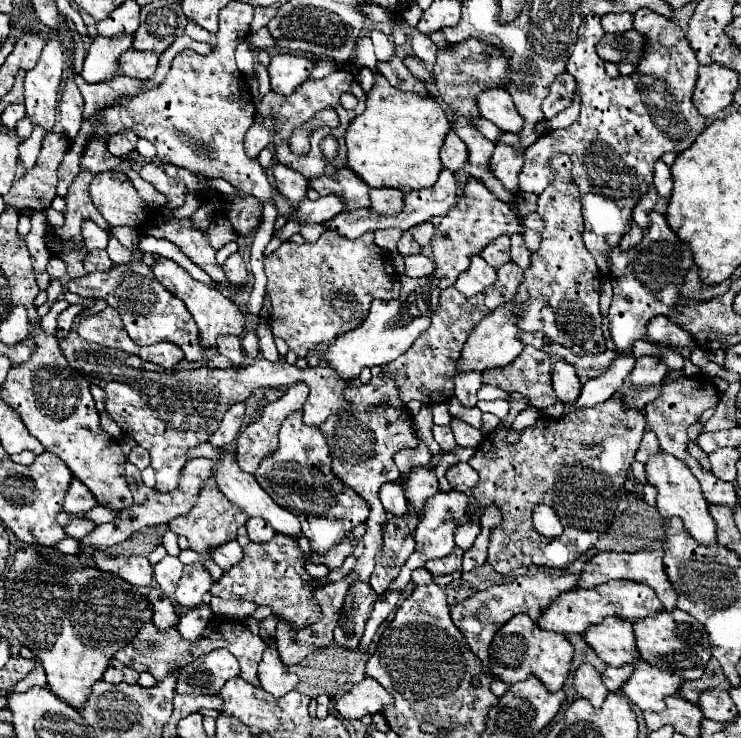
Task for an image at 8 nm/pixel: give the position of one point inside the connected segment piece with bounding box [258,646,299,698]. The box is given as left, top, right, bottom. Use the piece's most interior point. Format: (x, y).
(274, 676)

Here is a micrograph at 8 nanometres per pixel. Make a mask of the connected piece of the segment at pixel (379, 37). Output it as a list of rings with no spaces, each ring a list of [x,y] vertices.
[[[374,30],[370,38],[372,38],[374,50],[376,50],[376,58],[378,58],[378,62],[388,62],[388,60],[394,56],[394,50],[396,50],[394,42],[390,42],[388,36],[384,36],[384,34],[378,32],[378,30]]]

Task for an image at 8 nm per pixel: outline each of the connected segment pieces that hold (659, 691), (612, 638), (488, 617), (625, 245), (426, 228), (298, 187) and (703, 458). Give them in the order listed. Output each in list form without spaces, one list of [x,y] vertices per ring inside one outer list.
[[[638,660],[634,664],[632,678],[624,682],[624,688],[620,688],[620,692],[632,704],[636,704],[642,712],[644,710],[660,712],[666,706],[664,698],[678,694],[678,688],[682,682],[684,680],[680,676],[662,672],[660,668],[654,668],[644,660]]]
[[[606,618],[582,634],[584,642],[610,666],[634,664],[638,660],[632,624],[620,618]]]
[[[538,572],[534,576],[518,576],[510,584],[500,584],[500,586],[490,586],[488,590],[476,592],[474,596],[458,602],[452,606],[452,620],[460,628],[460,632],[466,636],[470,650],[482,660],[484,670],[490,672],[488,666],[488,646],[494,638],[494,634],[516,614],[528,614],[532,620],[536,620],[542,610],[552,602],[556,596],[560,596],[566,590],[574,590],[578,586],[578,576],[566,574],[566,576],[550,576],[544,572]]]
[[[632,222],[630,230],[624,234],[624,238],[620,238],[620,248],[622,248],[622,250],[632,248],[634,244],[638,244],[638,242],[642,240],[642,236],[644,236],[642,228],[640,228],[640,226],[636,226],[636,222]]]
[[[430,222],[418,224],[418,226],[414,226],[410,232],[412,232],[414,240],[416,240],[420,246],[428,246],[430,240],[432,240],[432,234],[434,234],[434,226],[432,226]]]
[[[278,162],[274,164],[272,174],[276,178],[276,188],[284,198],[288,198],[294,204],[298,204],[306,198],[308,186],[306,186],[306,178],[302,174],[298,174],[296,170],[292,170],[288,166],[282,166]]]
[[[690,442],[688,444],[688,452],[690,452],[690,456],[694,456],[700,464],[702,464],[702,468],[704,470],[710,470],[710,462],[708,462],[708,454],[696,444],[696,442]]]

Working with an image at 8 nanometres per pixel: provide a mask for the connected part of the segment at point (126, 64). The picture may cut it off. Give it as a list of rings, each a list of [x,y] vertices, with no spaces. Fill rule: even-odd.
[[[130,48],[118,58],[118,66],[126,76],[132,76],[132,78],[138,78],[138,80],[148,80],[156,72],[158,54],[138,52],[138,50]]]

